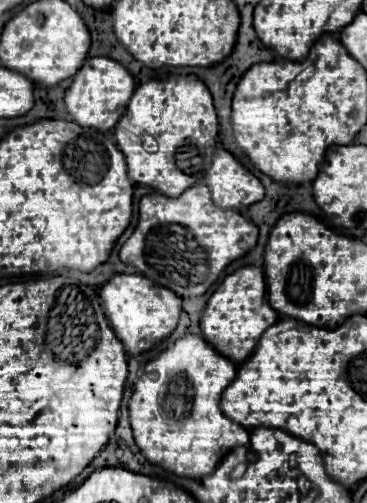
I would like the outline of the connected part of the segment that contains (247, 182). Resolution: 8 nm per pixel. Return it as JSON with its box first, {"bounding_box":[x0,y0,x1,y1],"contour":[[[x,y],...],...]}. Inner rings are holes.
{"bounding_box":[207,148,265,210],"contour":[[[223,148],[215,152],[207,176],[207,188],[211,190],[213,204],[225,210],[243,210],[265,196],[263,184]]]}

